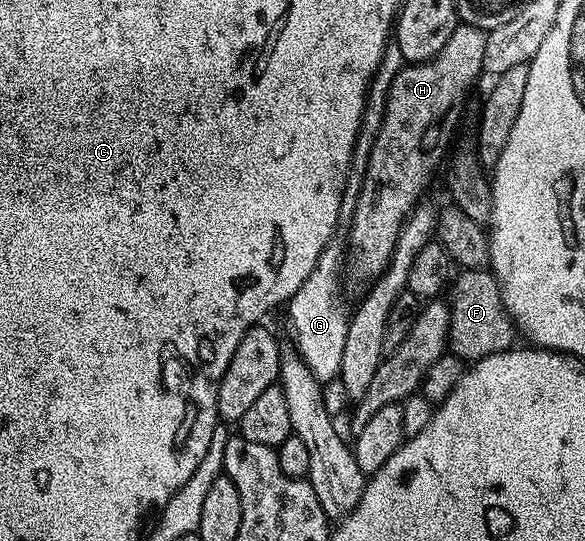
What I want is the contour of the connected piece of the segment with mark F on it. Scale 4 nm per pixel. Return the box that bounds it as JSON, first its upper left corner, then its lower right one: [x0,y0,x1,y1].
[446,268,518,361]

